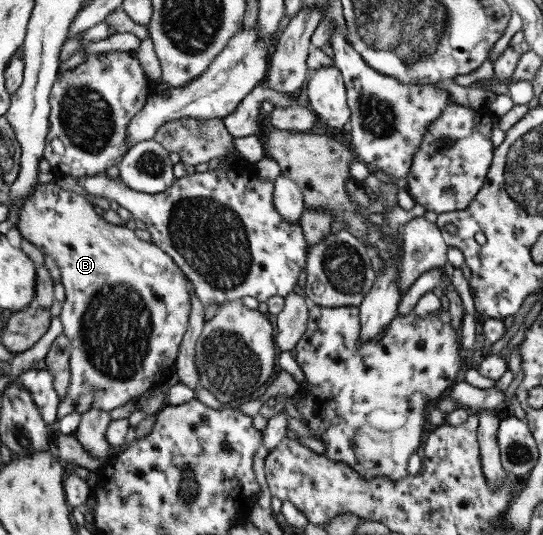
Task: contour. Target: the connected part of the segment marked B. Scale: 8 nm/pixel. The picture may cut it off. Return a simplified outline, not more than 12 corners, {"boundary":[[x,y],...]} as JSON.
{"boundary":[[55,181],[19,210],[72,346],[56,420],[171,378],[192,312],[171,256]]}

